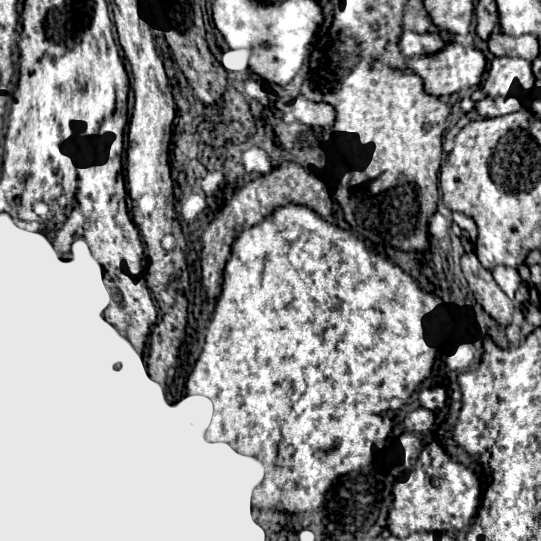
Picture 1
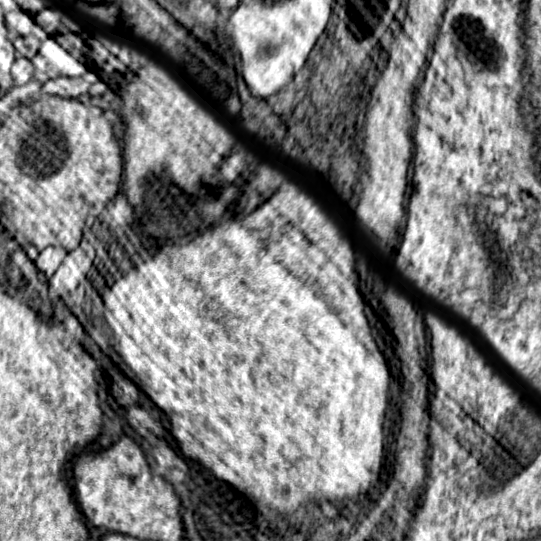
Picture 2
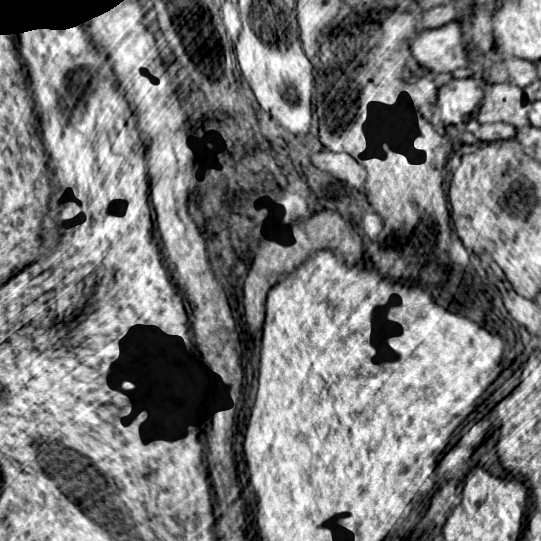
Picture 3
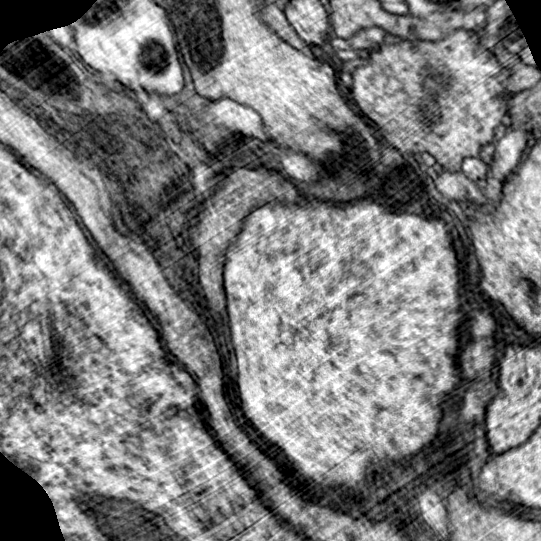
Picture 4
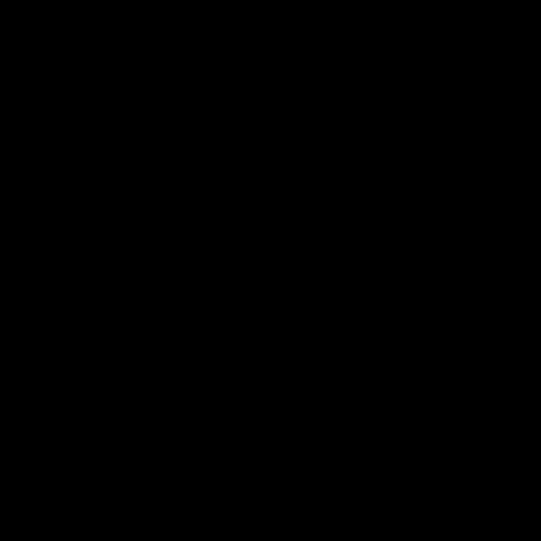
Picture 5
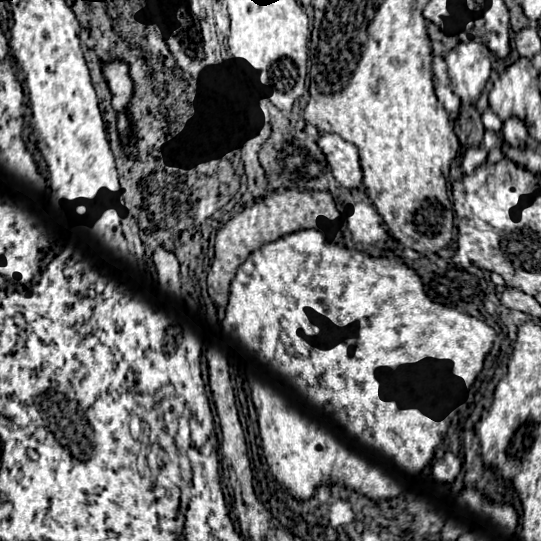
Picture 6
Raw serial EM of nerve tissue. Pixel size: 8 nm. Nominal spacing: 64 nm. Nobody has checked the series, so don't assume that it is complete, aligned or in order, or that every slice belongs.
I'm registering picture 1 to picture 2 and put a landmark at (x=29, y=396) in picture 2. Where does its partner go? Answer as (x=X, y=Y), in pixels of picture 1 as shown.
(x=526, y=411)

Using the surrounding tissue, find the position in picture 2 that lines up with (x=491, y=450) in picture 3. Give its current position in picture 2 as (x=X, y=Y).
(x=108, y=417)

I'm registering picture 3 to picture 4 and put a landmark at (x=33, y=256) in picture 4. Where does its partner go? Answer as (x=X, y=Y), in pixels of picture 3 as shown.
(x=103, y=220)

